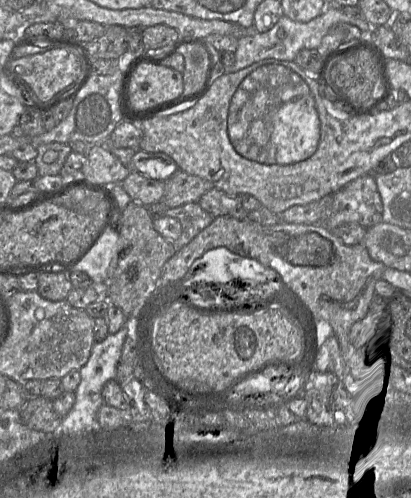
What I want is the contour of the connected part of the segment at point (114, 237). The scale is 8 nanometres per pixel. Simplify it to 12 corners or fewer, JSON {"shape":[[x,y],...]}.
{"shape":[[108,227],[73,269],[101,287],[112,272],[119,234]]}

